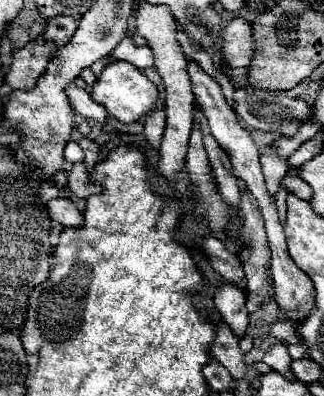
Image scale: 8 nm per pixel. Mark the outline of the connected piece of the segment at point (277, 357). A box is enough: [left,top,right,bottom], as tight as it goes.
[263,342,295,380]

